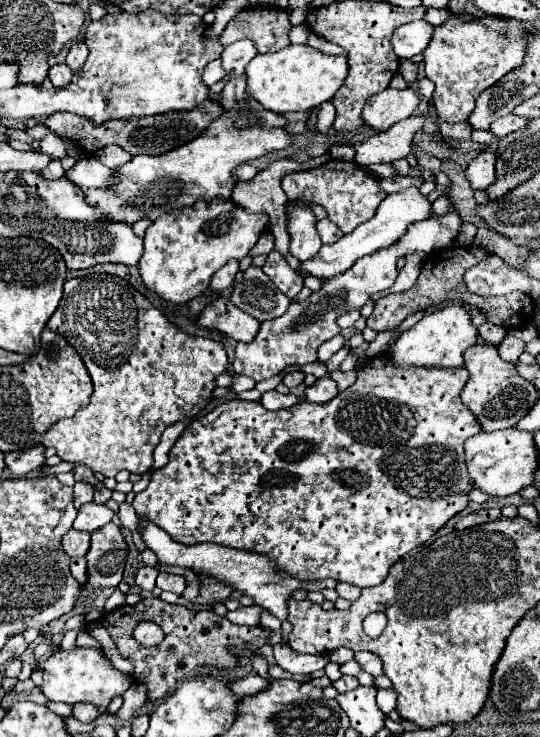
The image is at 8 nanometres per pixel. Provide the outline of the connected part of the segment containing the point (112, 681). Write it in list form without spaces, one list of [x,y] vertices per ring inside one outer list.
[[[86,647],[74,651],[62,651],[62,649],[56,651],[46,661],[42,661],[42,673],[44,673],[42,693],[50,701],[62,701],[68,705],[92,703],[100,715],[108,713],[108,703],[114,695],[122,695],[132,685],[130,681],[132,677],[114,669],[102,651]]]

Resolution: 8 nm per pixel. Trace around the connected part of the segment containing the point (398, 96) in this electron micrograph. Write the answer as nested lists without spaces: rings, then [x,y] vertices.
[[[388,87],[382,93],[370,97],[370,101],[366,101],[362,119],[376,131],[386,131],[394,123],[410,117],[412,111],[418,107],[418,103],[420,103],[418,93],[412,87],[408,89]]]

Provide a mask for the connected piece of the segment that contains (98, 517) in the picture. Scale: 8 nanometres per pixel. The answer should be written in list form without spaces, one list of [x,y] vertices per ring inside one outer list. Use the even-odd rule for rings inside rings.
[[[92,501],[90,505],[82,505],[82,509],[78,509],[78,517],[76,517],[72,527],[80,529],[80,531],[96,531],[102,525],[110,523],[112,517],[114,517],[112,509]]]

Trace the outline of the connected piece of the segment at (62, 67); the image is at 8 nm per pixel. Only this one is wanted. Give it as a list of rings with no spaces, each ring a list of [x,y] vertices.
[[[66,63],[54,65],[54,67],[50,69],[50,83],[52,83],[52,87],[56,87],[56,89],[66,87],[66,85],[70,83],[70,77],[72,77],[72,71],[68,69]]]

